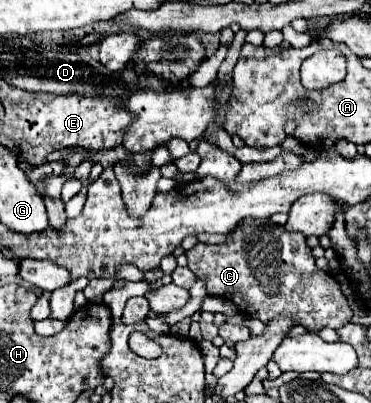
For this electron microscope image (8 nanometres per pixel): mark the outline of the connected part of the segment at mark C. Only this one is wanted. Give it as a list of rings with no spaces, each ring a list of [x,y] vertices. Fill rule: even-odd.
[[[239,225],[237,231],[229,235],[229,241],[225,245],[195,245],[187,253],[189,269],[201,277],[207,277],[207,293],[225,297],[233,301],[239,311],[247,317],[259,319],[265,325],[273,321],[277,315],[289,315],[293,319],[293,325],[305,327],[309,333],[319,333],[323,327],[339,329],[345,323],[351,321],[353,311],[349,309],[349,303],[345,295],[339,289],[339,283],[333,275],[317,269],[315,257],[311,255],[311,249],[307,245],[305,235],[285,231],[283,225]]]

